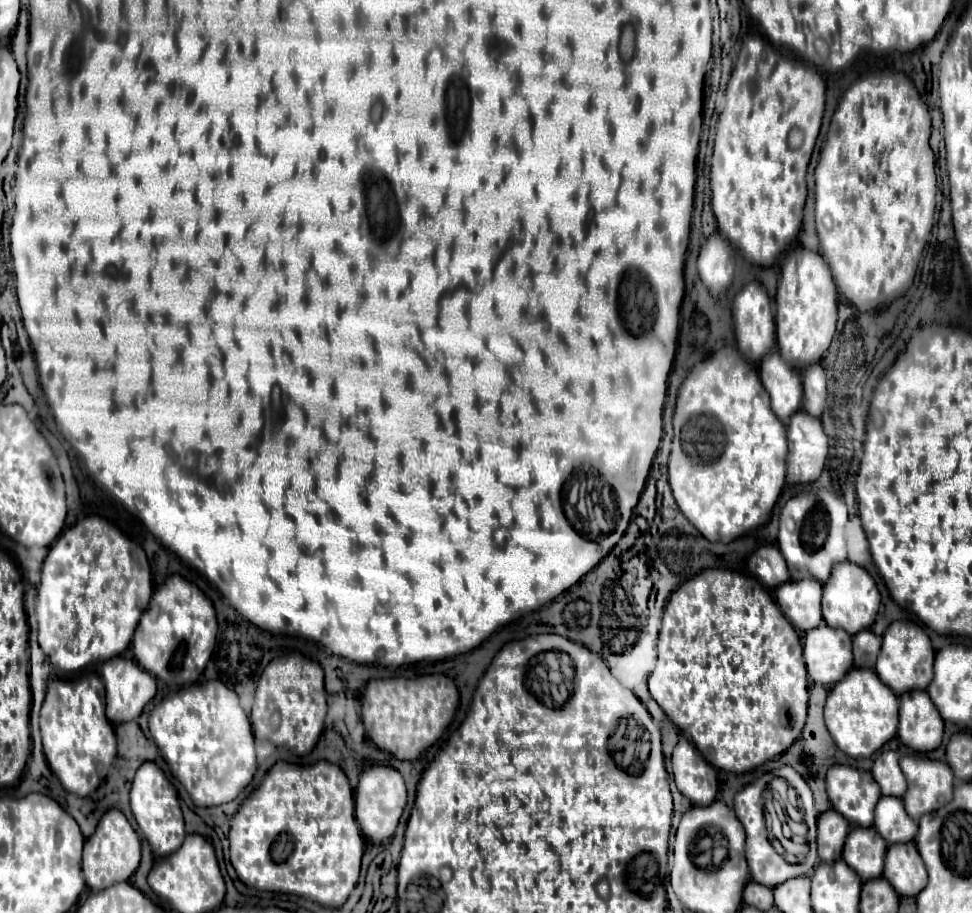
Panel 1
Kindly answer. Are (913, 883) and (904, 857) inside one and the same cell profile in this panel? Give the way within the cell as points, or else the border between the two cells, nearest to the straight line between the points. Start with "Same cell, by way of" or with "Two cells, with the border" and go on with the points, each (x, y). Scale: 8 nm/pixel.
Same cell, by way of (911, 871)

